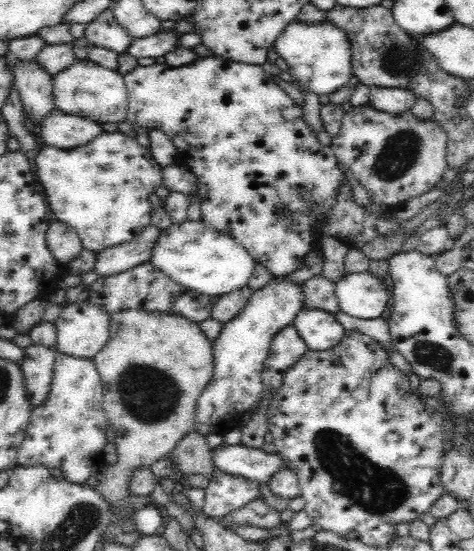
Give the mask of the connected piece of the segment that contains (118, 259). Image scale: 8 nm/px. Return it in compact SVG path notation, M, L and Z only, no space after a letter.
M148 225L131 242L97 252L94 271L102 277L113 276L148 263L159 235L160 229Z

